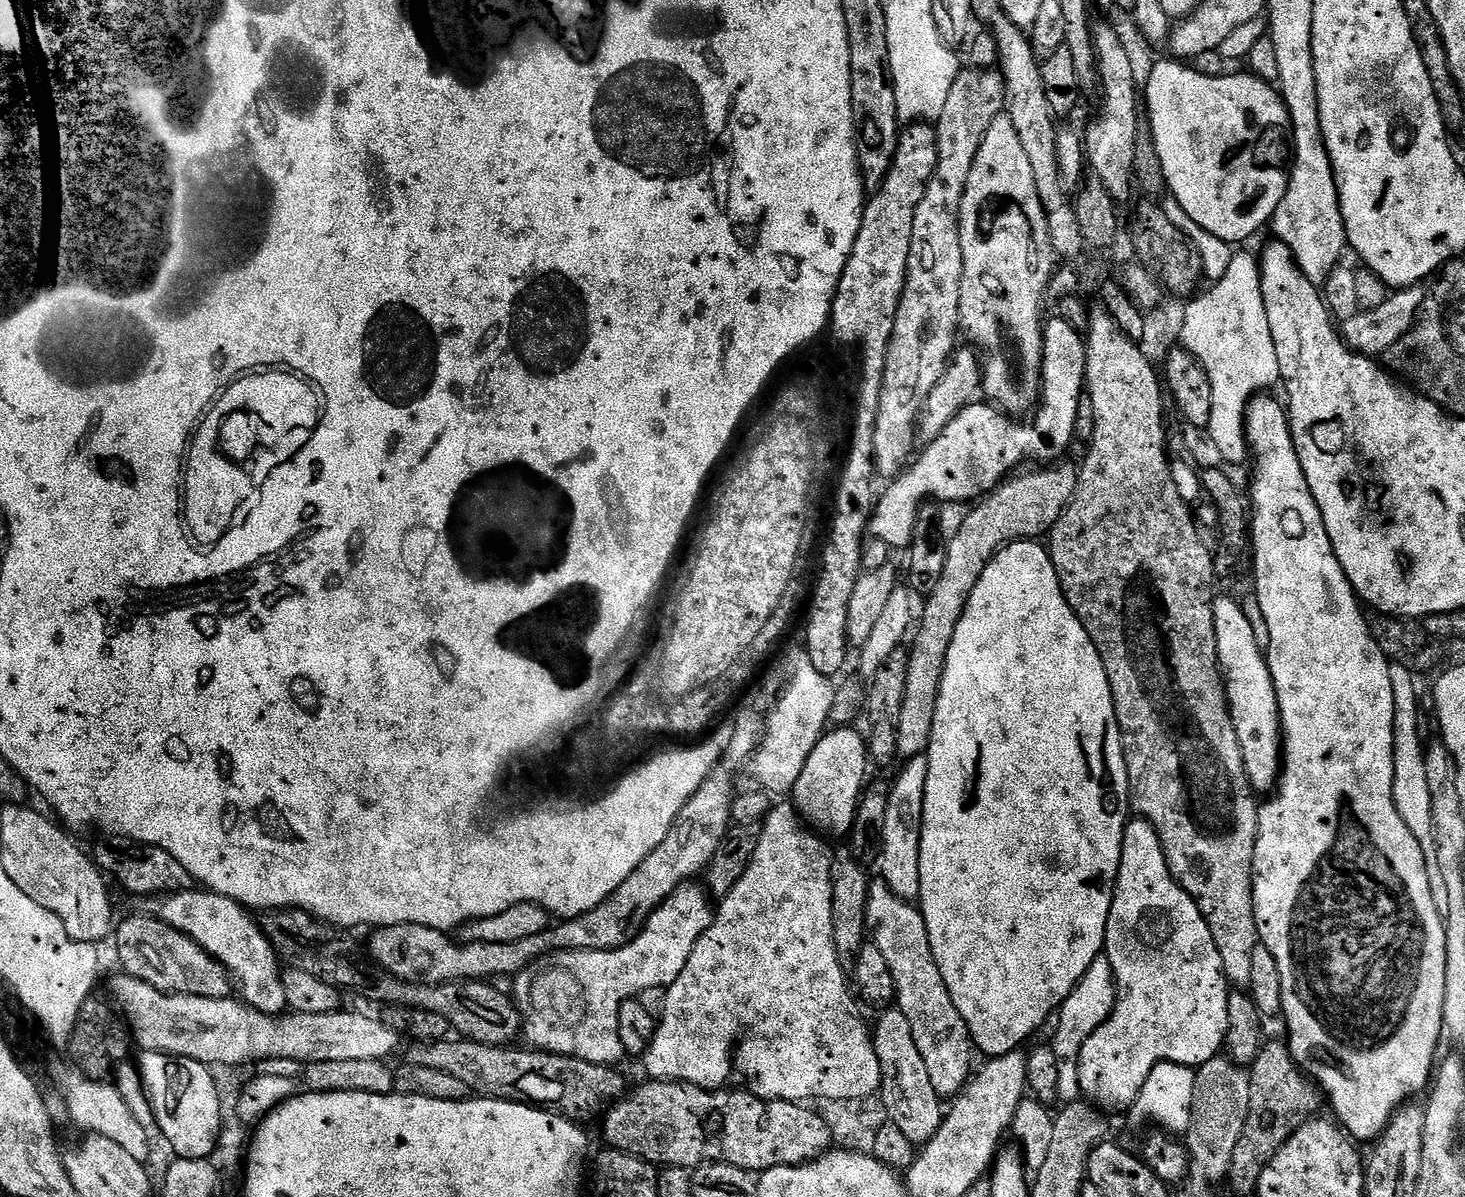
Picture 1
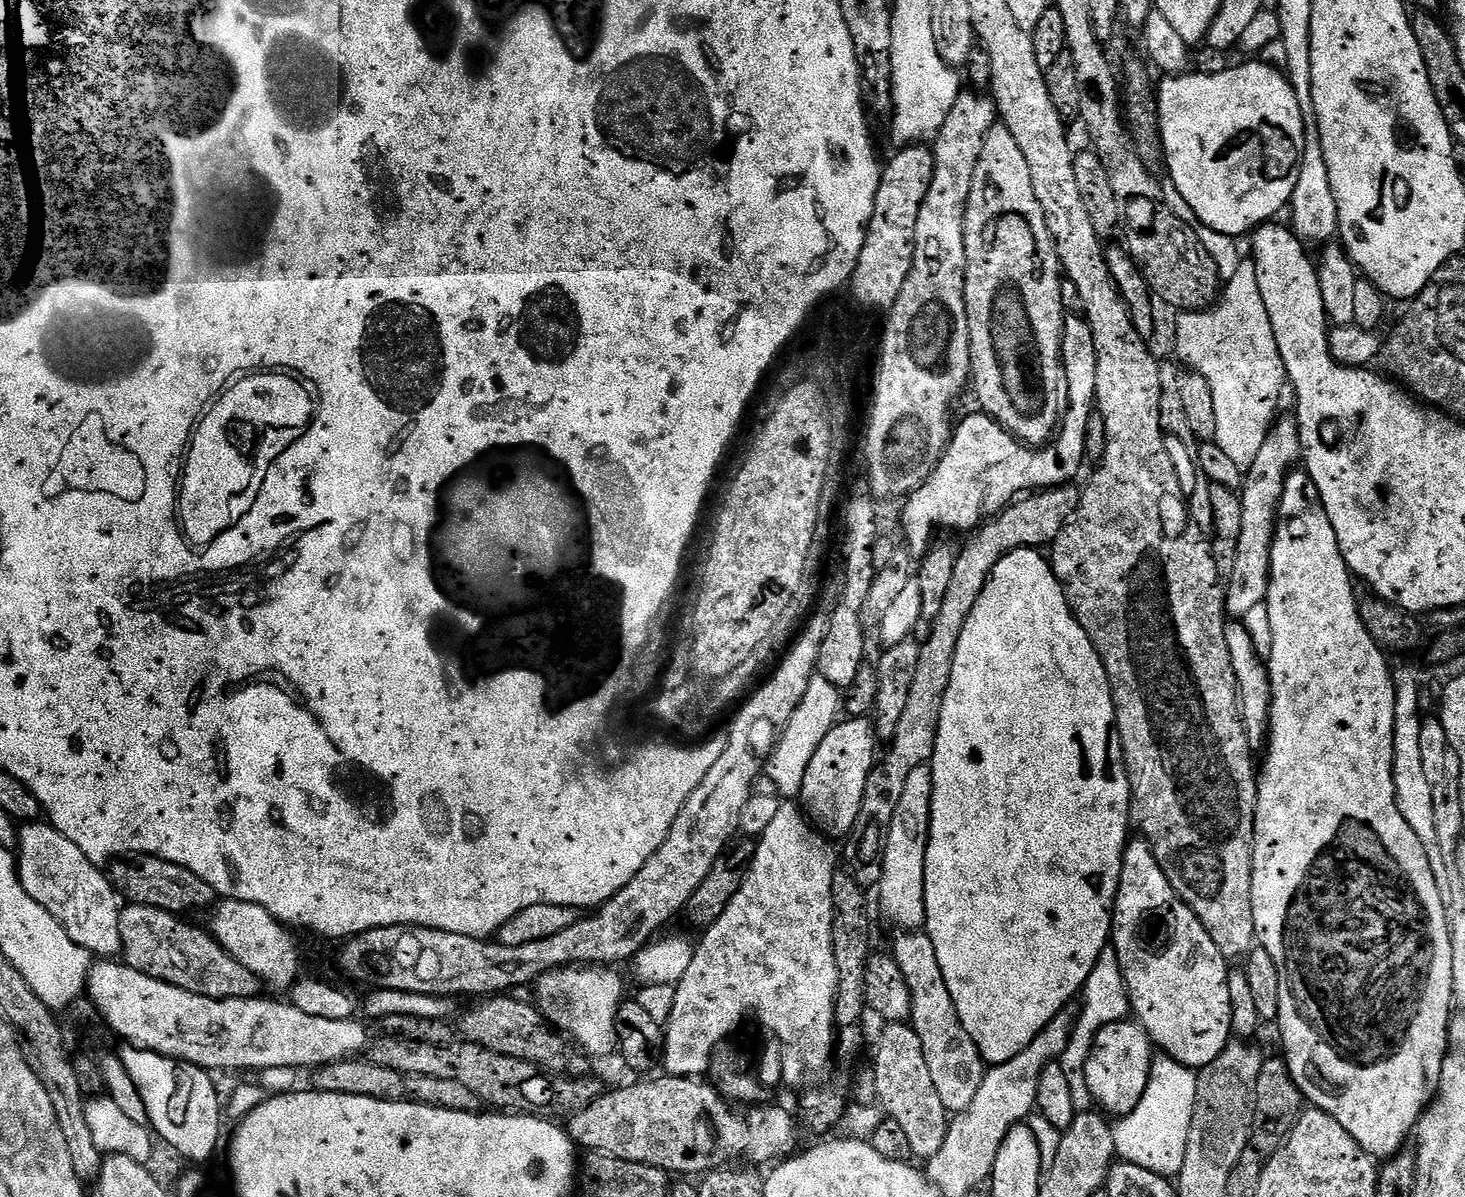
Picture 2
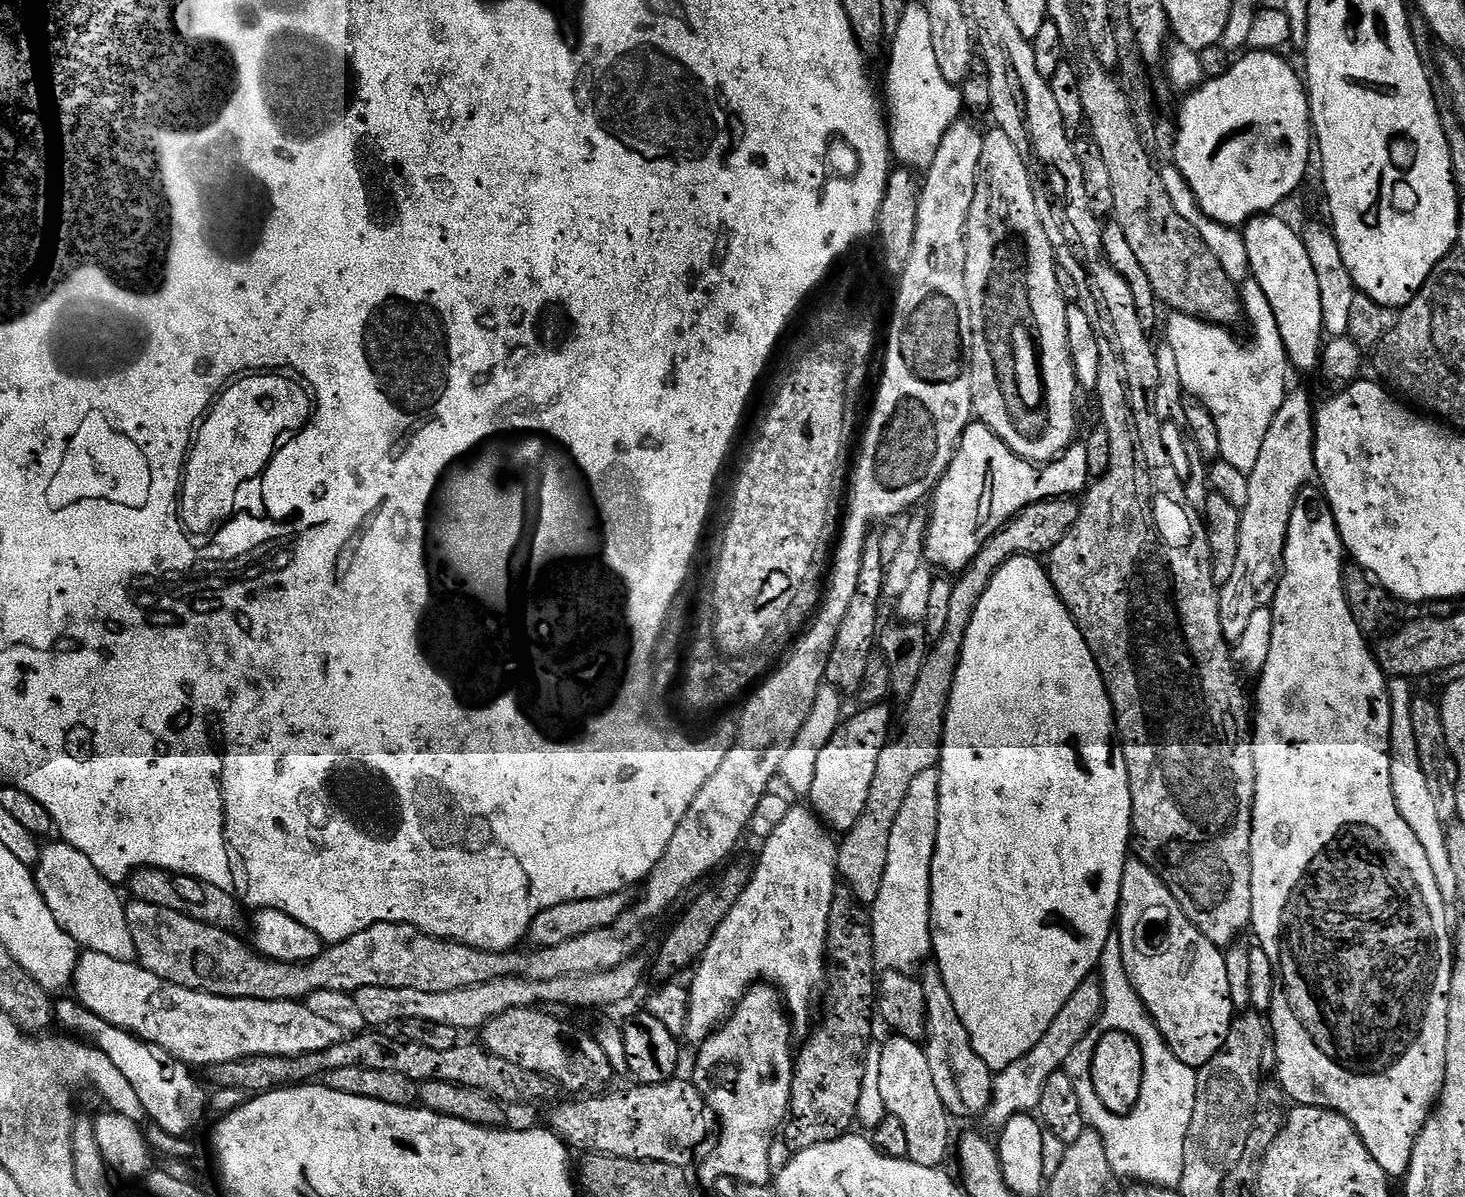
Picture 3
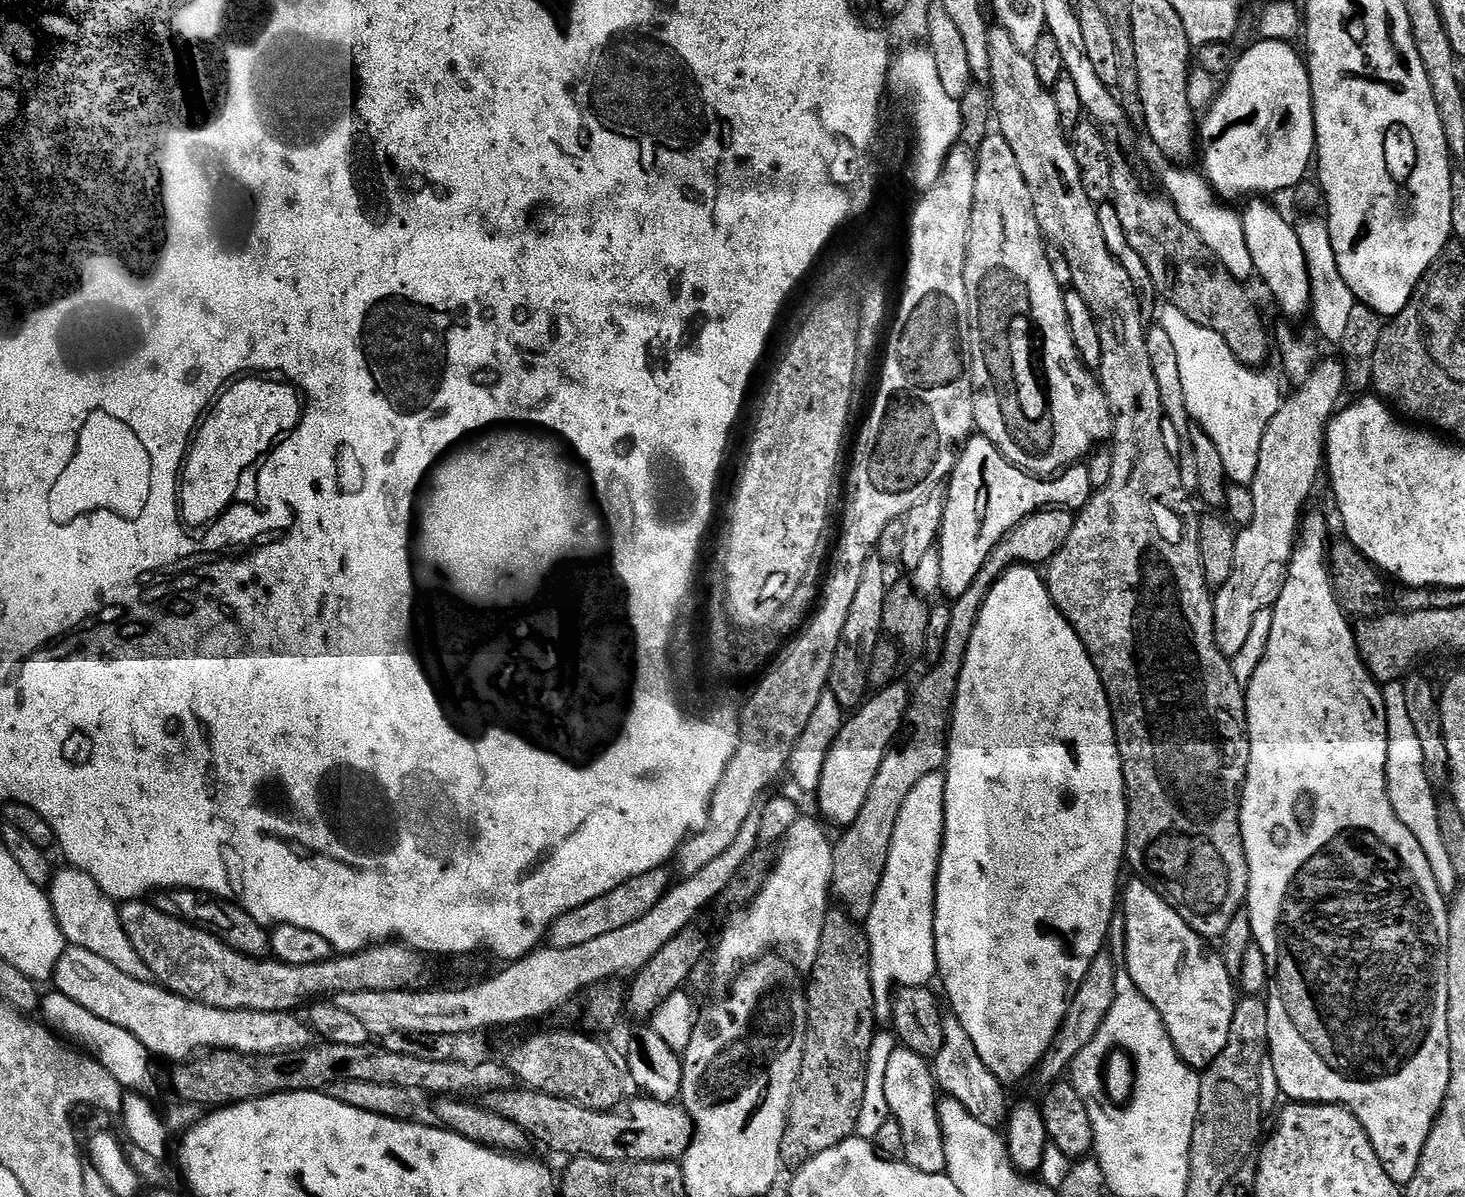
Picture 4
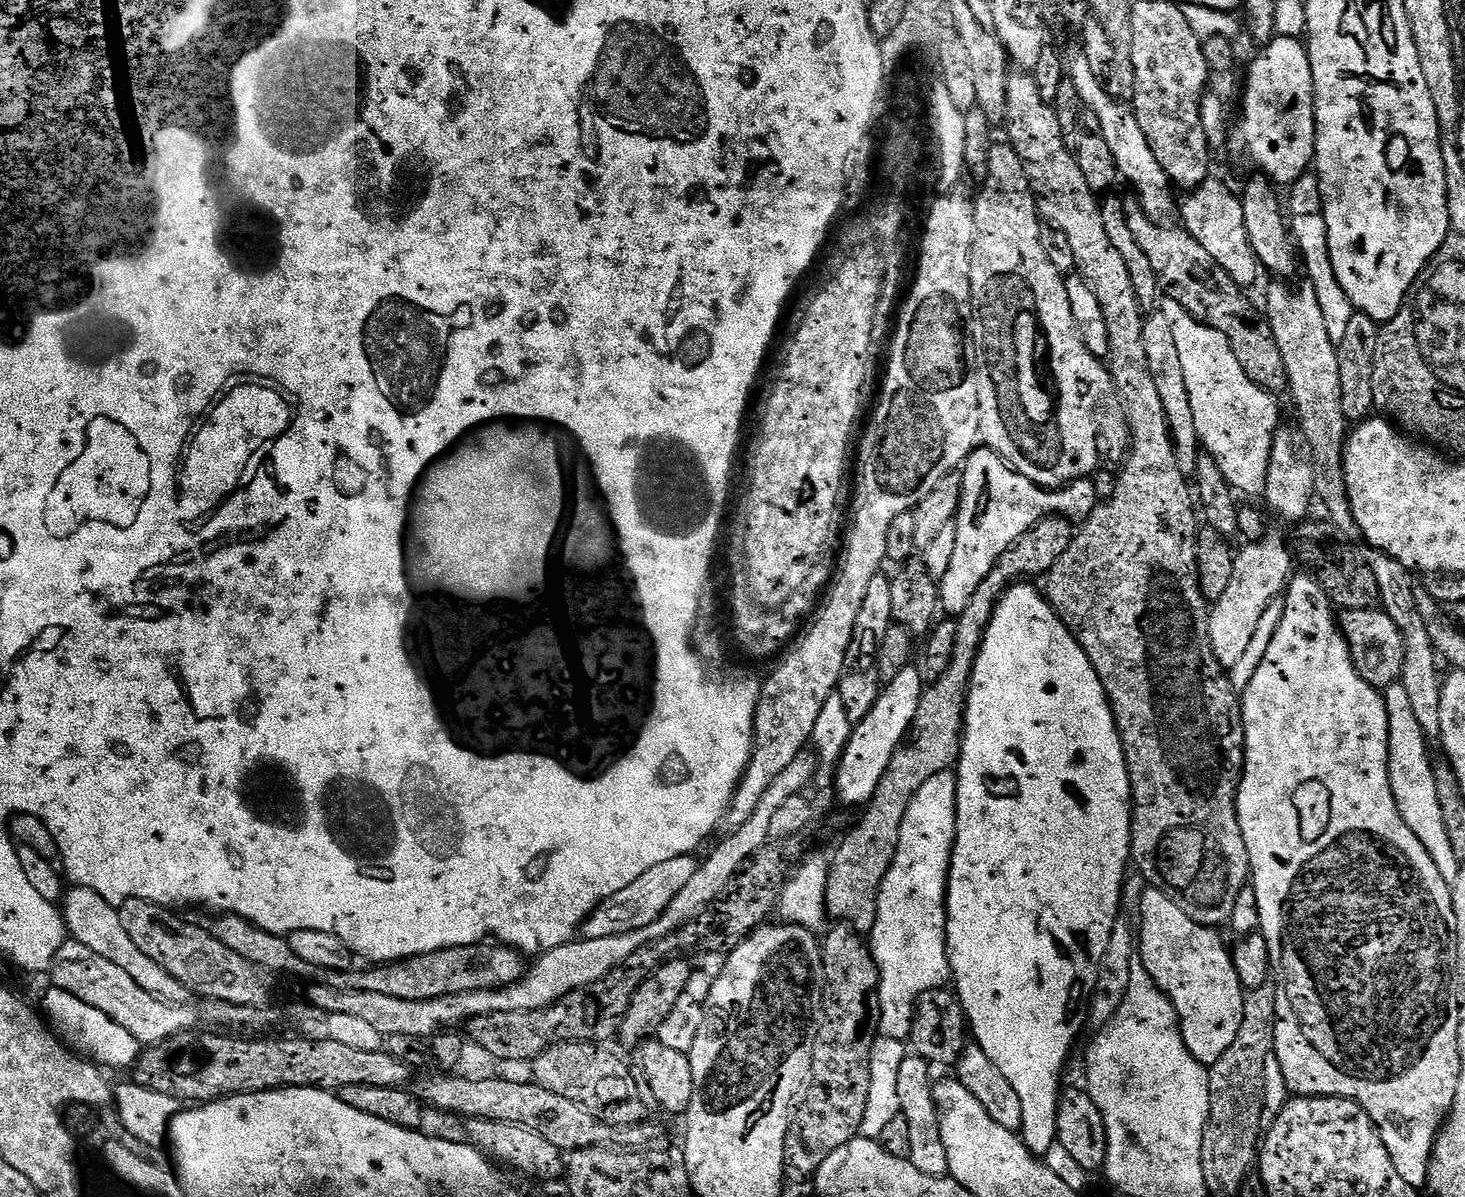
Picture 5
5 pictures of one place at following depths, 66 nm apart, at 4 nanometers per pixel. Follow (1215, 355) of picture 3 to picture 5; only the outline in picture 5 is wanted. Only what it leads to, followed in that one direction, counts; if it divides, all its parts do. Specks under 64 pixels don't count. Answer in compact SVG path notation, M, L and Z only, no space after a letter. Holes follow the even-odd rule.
M1165 299L1162 310L1174 330L1201 449L1213 456L1233 490L1259 497L1266 486L1272 439L1281 423L1280 412L1272 401L1275 400L1273 393L1265 392L1246 378L1246 370L1238 366L1226 334L1218 334L1218 330L1198 322L1173 300Z

